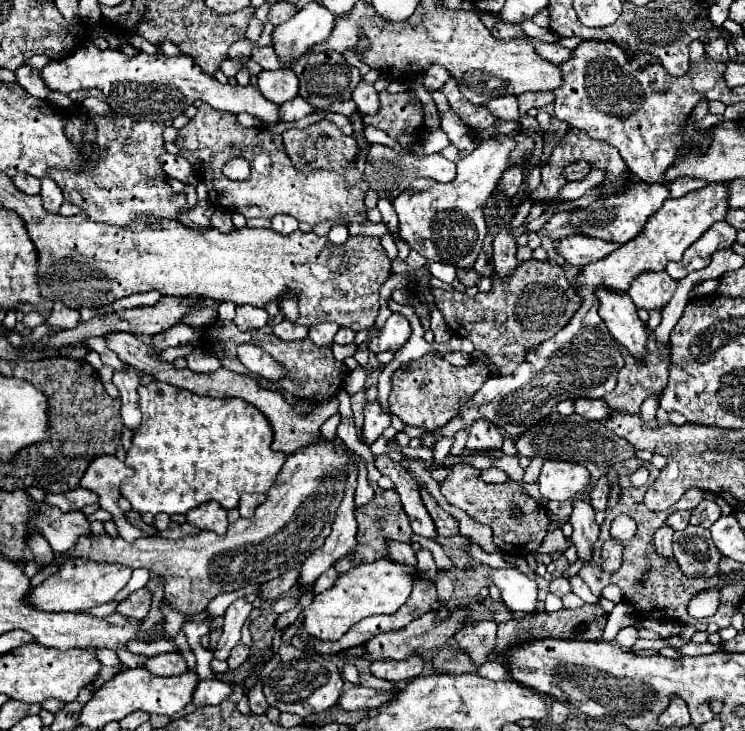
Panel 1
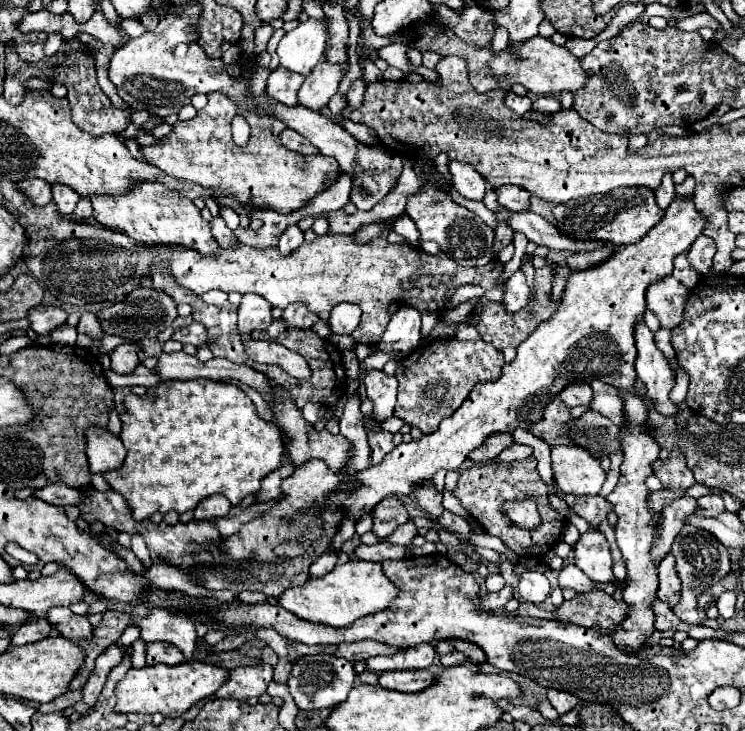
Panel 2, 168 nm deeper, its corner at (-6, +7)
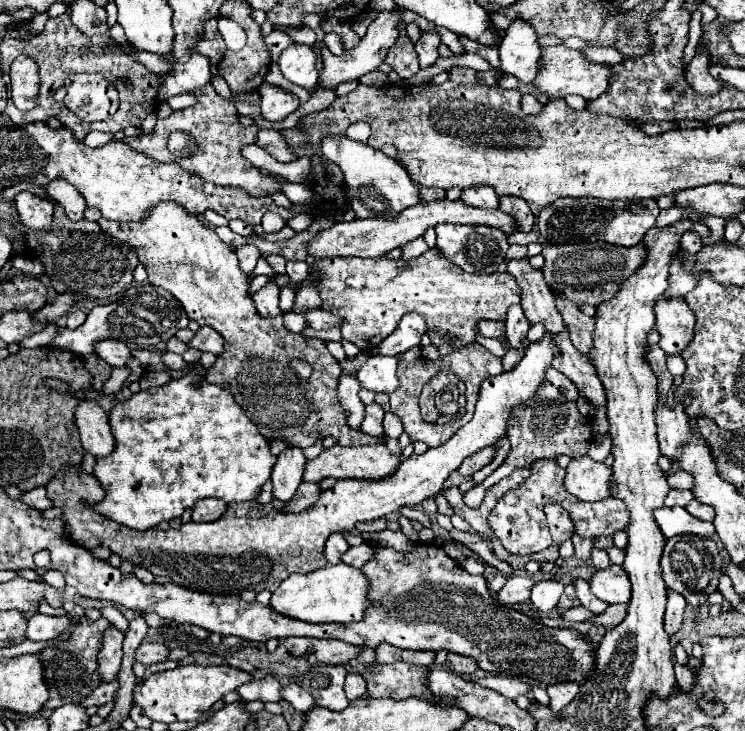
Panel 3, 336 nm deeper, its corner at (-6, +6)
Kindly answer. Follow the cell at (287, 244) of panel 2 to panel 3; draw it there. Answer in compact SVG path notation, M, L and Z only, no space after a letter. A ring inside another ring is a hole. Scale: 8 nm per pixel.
M288 260L286 262L286 272L292 282L302 282L308 276L308 264L304 260Z

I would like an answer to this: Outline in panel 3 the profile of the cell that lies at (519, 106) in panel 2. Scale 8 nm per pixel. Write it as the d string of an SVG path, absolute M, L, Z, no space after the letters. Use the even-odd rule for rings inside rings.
M524 94L522 96L522 100L520 100L520 104L522 104L522 110L526 112L526 114L538 114L540 110L542 110L542 104L536 100L536 96L532 96L532 94Z

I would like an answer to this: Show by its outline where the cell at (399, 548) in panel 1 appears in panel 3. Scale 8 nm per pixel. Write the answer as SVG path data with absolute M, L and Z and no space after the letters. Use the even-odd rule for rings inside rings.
M364 542L364 544L360 544L360 546L352 546L352 548L348 548L348 552L344 554L342 562L348 564L348 566L362 568L370 558L374 558L374 554L376 554L376 548Z

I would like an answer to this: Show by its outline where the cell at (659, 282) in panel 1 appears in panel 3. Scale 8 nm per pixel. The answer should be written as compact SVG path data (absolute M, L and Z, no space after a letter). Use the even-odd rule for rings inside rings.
M660 296L654 304L656 330L660 332L658 346L666 354L680 354L694 334L694 314L686 300Z

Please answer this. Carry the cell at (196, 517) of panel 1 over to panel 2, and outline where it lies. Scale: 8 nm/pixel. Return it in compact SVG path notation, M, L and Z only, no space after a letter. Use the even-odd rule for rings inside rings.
M212 495L212 497L206 497L204 501L200 501L200 505L194 509L194 517L196 519L218 519L218 517L224 517L228 515L232 503L222 497L222 495Z

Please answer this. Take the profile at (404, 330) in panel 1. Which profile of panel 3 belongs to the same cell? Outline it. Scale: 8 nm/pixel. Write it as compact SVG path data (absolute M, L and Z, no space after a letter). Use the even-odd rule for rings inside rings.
M416 312L404 314L398 328L378 346L376 352L386 354L386 356L396 356L400 352L406 352L420 344L420 338L426 330L428 330L428 326L426 326L424 318L420 318L420 314L416 314Z

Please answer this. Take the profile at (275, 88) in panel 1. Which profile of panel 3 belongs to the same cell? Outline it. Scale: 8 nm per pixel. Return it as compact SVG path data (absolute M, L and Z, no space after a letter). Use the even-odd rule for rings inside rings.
M264 82L260 88L258 88L258 94L262 98L260 102L260 108L262 108L262 116L270 122L280 122L284 120L288 114L292 114L300 102L298 102L298 96L294 96L292 92L288 90L282 90L280 86L274 86L274 84L268 84Z

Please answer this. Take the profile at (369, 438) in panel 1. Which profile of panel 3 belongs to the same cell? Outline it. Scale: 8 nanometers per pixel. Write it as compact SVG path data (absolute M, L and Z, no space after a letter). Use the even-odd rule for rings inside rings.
M370 356L368 362L358 370L356 378L366 390L392 394L398 390L396 366L398 360L394 356Z

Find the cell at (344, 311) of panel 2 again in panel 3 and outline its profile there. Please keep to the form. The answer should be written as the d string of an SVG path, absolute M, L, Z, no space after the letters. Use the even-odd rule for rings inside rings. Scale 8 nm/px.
M320 308L312 310L312 314L306 314L306 322L314 330L328 330L328 328L340 328L342 326L342 318L334 316L332 312L324 312Z

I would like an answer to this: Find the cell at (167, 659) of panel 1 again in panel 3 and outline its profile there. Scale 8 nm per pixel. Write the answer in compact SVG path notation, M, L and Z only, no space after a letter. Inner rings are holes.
M142 642L140 648L136 650L136 660L142 662L144 666L156 664L156 662L166 662L170 654L170 648L164 642Z

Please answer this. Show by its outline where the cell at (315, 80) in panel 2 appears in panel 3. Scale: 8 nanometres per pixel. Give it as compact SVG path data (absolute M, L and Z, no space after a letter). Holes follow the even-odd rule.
M394 8L394 10L382 10L374 22L368 26L366 36L360 40L360 44L352 50L345 51L342 55L336 56L326 46L320 48L322 52L322 70L318 74L318 84L316 90L336 90L338 84L342 82L350 82L350 80L358 80L360 76L376 70L382 62L386 52L390 50L390 46L396 42L398 38L398 24L402 22L402 8Z

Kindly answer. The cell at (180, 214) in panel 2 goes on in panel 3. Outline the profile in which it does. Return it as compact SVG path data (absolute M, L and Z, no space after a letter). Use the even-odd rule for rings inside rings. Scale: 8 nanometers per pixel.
M158 202L158 206L152 206L146 214L148 216L140 222L122 224L100 218L98 224L104 232L130 244L138 252L148 280L176 296L188 318L222 334L224 352L216 358L214 366L206 370L206 380L230 390L234 400L268 440L284 438L292 446L306 448L322 434L334 436L342 446L374 444L368 434L346 426L346 414L337 397L342 370L338 360L328 352L326 342L290 332L284 326L284 318L264 322L252 306L248 294L250 280L240 270L234 250L226 246L212 228L204 226L198 216L186 212L186 208L176 202ZM294 356L312 366L308 382L302 382L288 366L288 360ZM330 390L335 390L335 396L330 396Z

